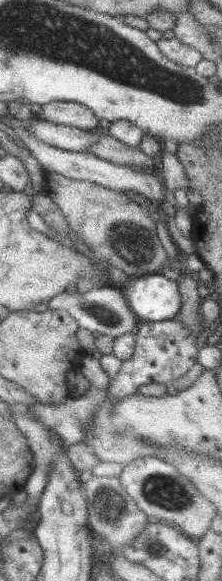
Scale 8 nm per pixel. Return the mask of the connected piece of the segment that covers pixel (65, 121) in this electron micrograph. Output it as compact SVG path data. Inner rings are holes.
M58 101L49 102L42 106L41 119L78 129L92 130L98 128L99 118L95 112L77 102Z

